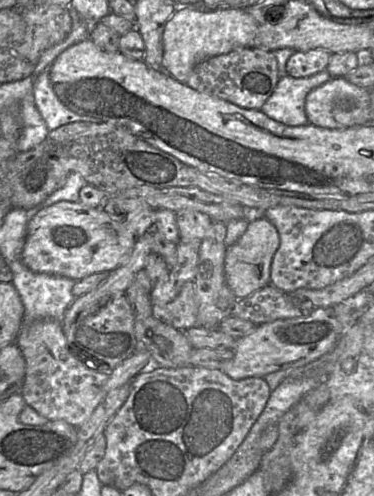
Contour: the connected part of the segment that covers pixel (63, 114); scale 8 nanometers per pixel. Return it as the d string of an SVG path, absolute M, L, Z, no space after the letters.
M45 70L34 78L33 93L35 105L49 131L77 121L96 121L72 112L58 99L51 84L49 70Z

